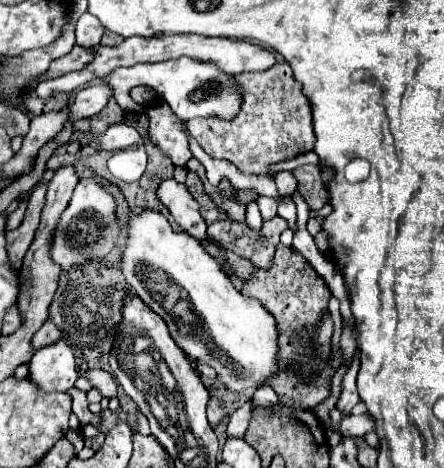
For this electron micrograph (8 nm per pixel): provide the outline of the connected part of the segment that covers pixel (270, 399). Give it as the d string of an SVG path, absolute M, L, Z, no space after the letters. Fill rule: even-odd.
M264 386L255 391L251 398L253 405L256 403L265 403L265 407L272 406L278 403L278 397L275 391L270 386Z

